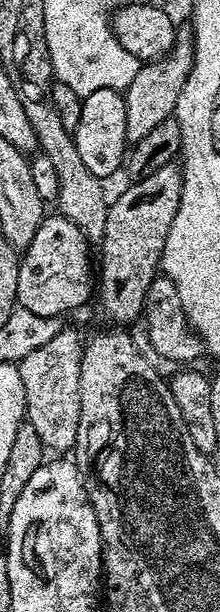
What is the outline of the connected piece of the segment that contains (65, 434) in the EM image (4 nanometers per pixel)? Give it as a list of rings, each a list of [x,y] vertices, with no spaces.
[[[69,326],[62,327],[51,342],[31,350],[17,364],[23,378],[25,395],[25,420],[35,428],[44,447],[53,454],[65,454],[76,449],[79,434],[79,410],[81,409],[81,354],[83,336]]]

